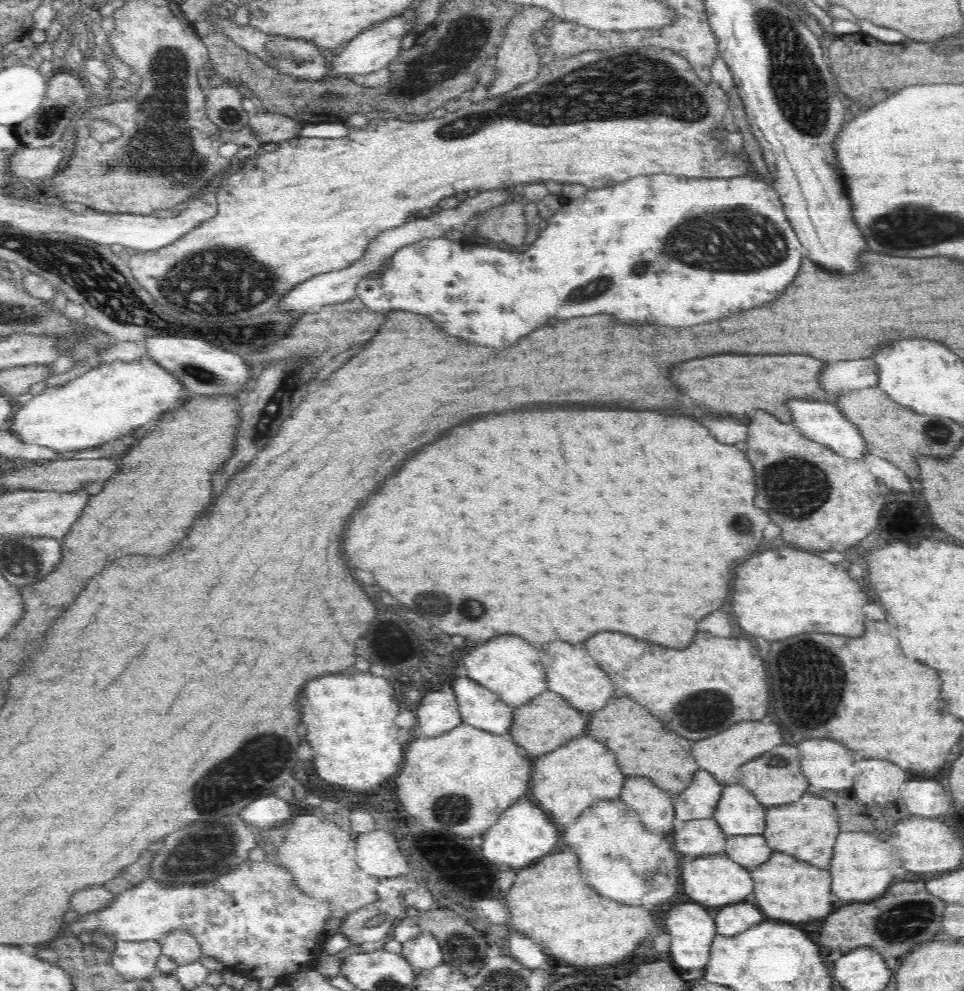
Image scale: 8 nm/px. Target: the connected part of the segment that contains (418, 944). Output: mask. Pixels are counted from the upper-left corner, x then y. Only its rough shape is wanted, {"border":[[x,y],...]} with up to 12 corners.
{"border":[[428,931],[402,943],[413,968],[443,964],[442,948]]}

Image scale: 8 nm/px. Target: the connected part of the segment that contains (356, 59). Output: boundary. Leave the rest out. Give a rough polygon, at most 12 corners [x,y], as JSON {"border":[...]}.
{"border":[[415,7],[376,22],[335,53],[330,73],[387,68],[410,34]]}

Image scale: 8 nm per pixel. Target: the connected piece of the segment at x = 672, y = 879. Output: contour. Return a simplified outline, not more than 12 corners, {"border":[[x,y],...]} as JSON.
{"border":[[618,797],[566,828],[584,880],[630,906],[678,892],[672,841]]}

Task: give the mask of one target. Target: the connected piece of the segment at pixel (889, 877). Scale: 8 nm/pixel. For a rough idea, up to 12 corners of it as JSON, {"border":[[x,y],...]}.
{"border":[[840,831],[830,866],[834,894],[878,899],[900,867],[873,834]]}

